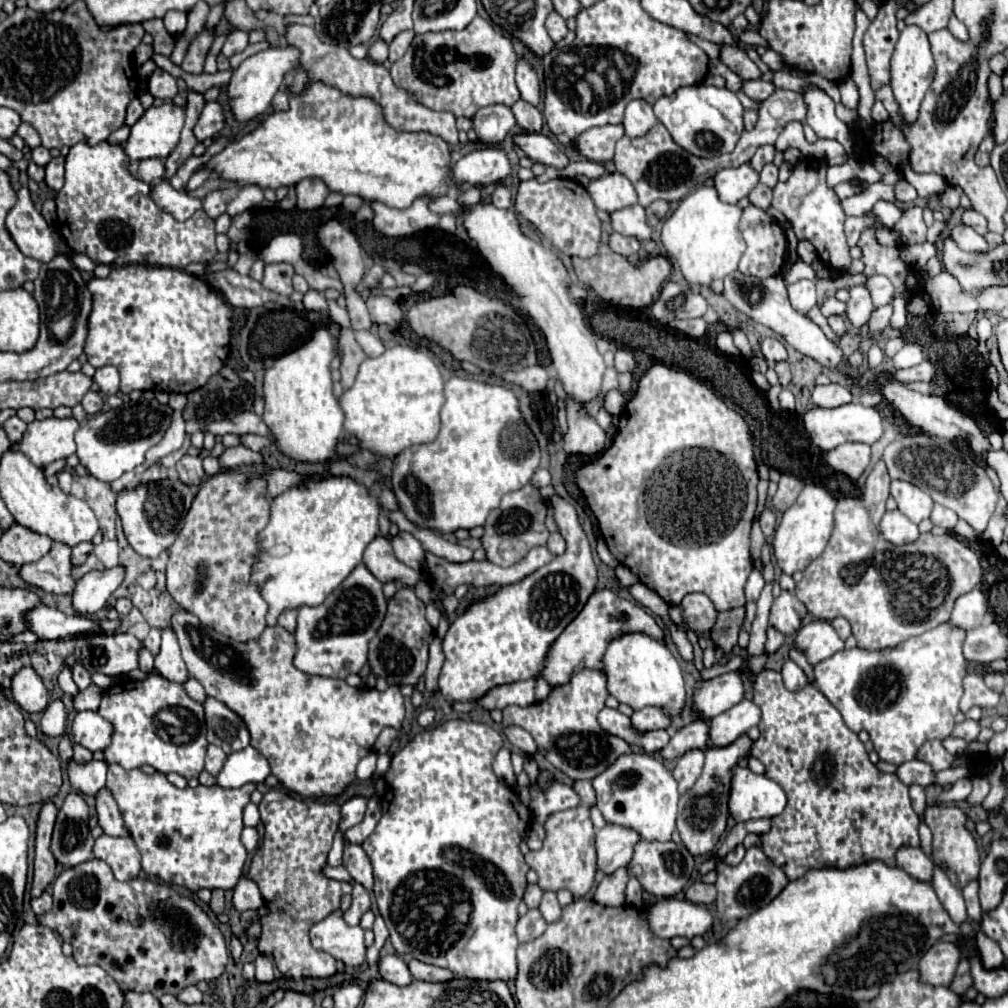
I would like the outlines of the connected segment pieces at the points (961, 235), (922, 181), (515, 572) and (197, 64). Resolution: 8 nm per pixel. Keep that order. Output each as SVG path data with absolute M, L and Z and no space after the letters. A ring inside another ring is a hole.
M954 224L950 226L950 238L966 252L984 252L988 250L988 242L984 240L984 236L980 236L974 228L966 226L966 224Z
M909 162L902 166L902 174L916 188L916 192L918 192L920 198L934 196L934 194L938 194L938 192L942 192L942 190L946 190L950 186L940 174L924 174L922 176L922 174L912 172Z
M544 546L532 548L524 560L520 560L520 562L508 566L508 568L496 566L496 564L492 564L492 562L488 562L488 560L482 560L482 562L470 560L470 562L464 562L464 564L452 564L452 562L448 562L448 560L444 560L444 558L434 556L434 554L426 554L424 572L428 572L428 576L430 576L430 580L432 580L434 586L438 586L440 590L444 590L446 594L452 594L454 588L460 586L460 584L468 584L468 586L492 586L492 584L496 584L496 586L506 586L506 584L514 584L514 582L526 578L528 574L536 572L538 568L546 566L552 558L554 558L554 556L552 556L550 550L544 548Z
M204 28L188 46L186 50L186 56L180 64L182 70L186 72L192 72L192 74L202 74L202 66L204 66L204 58L214 42L214 36L216 36L216 28Z

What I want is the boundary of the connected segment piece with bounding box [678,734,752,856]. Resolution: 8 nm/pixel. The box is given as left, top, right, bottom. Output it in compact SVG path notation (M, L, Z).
M742 734L736 742L724 746L724 748L706 750L706 764L704 764L700 778L696 780L696 784L690 790L686 790L680 796L678 832L680 832L684 846L688 846L690 854L694 854L694 856L710 854L714 850L714 846L718 844L718 840L722 838L722 834L726 832L726 822L730 816L728 798L730 798L730 786L732 786L732 768L738 766L738 762L742 758L750 756L750 748L752 748L752 740L746 734Z

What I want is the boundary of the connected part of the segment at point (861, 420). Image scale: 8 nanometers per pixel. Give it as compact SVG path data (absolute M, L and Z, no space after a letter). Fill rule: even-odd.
M850 402L850 404L844 404L844 406L838 406L838 408L821 408L814 406L812 410L808 410L804 414L804 426L806 426L806 432L810 434L812 442L828 452L828 450L834 450L836 446L844 444L844 442L866 442L866 444L874 444L880 440L880 436L884 434L884 424L886 424L886 418L882 416L882 412L876 408L876 406L862 406L860 402Z

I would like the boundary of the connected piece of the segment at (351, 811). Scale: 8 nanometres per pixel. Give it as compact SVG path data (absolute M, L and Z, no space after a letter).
M354 794L342 804L342 812L340 812L340 830L342 832L352 828L354 824L362 822L364 812L366 812L366 804L368 804L368 798L362 794Z

